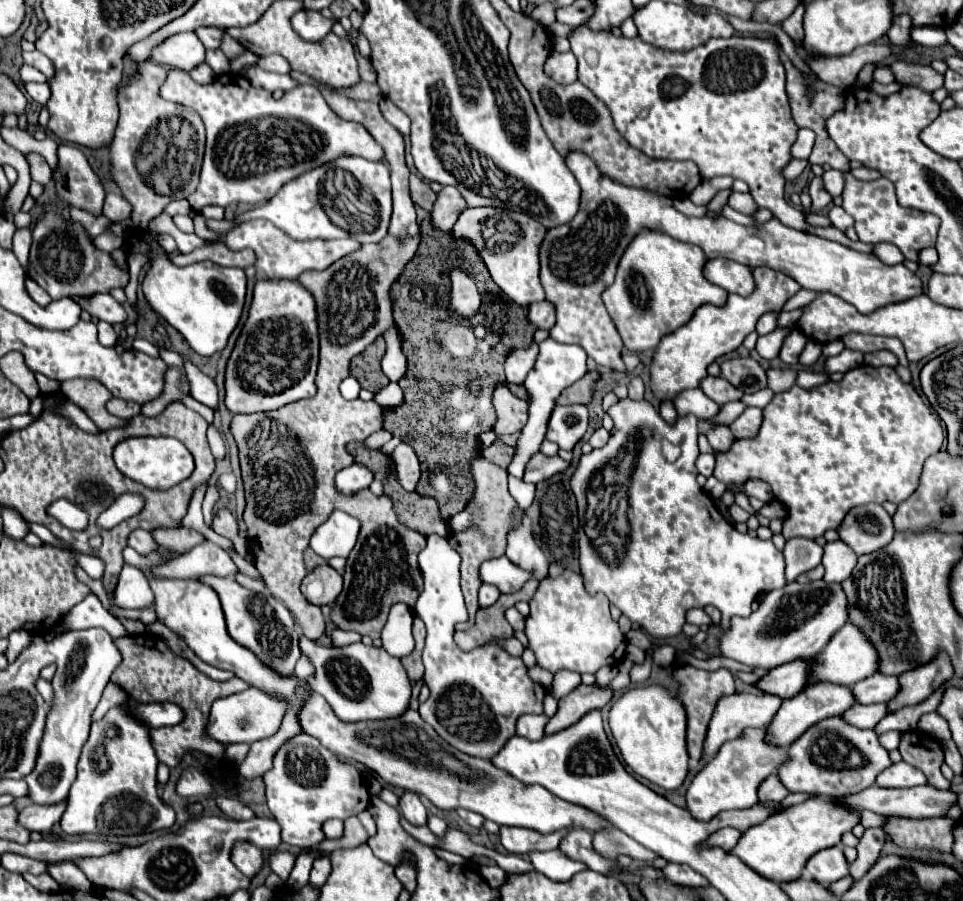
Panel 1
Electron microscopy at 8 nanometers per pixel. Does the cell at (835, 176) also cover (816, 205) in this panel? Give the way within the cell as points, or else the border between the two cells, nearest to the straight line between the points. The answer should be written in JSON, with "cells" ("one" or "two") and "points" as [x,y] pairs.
{"cells":"two","points":[[822,178],[825,191],[827,191],[827,193],[829,193],[829,195],[831,195],[831,197],[833,198]]}

